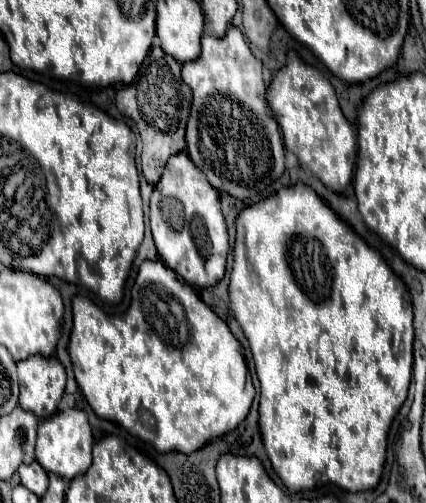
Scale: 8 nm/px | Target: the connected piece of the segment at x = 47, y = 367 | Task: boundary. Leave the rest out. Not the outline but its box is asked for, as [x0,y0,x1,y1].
[17,357,65,419]

